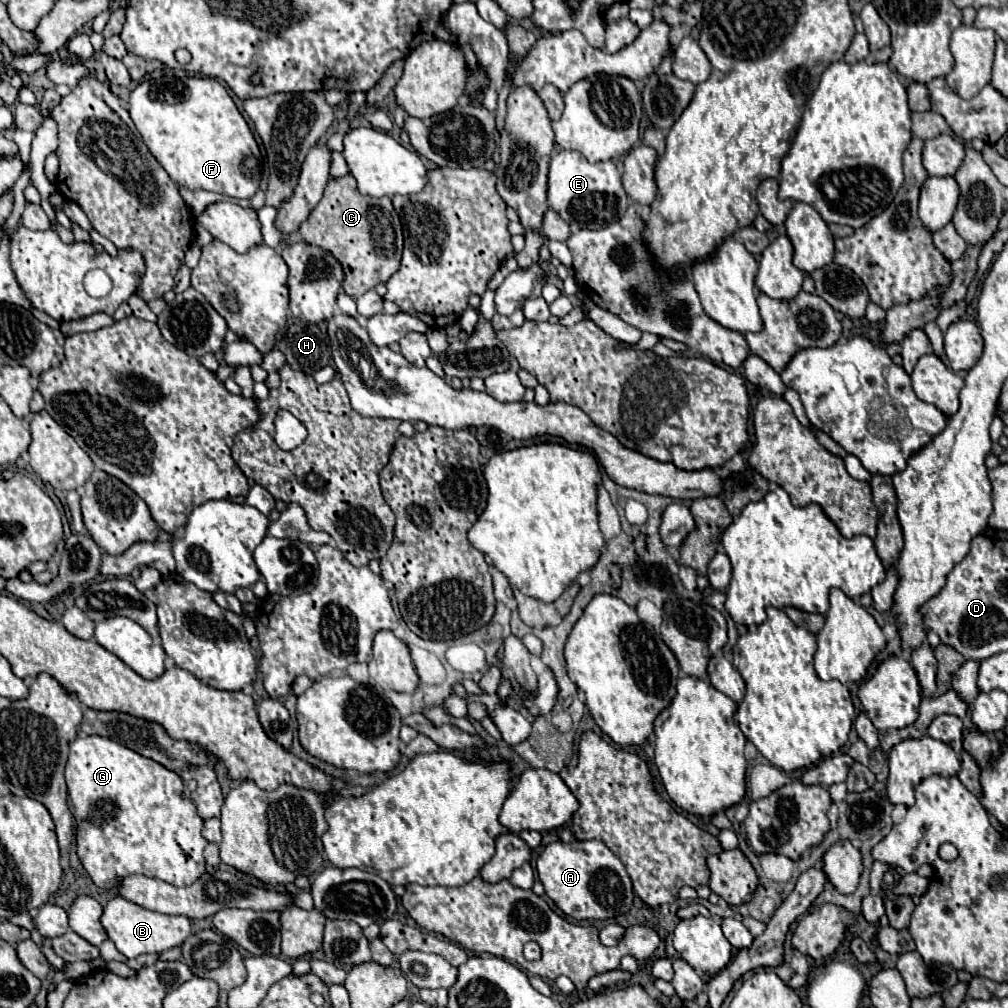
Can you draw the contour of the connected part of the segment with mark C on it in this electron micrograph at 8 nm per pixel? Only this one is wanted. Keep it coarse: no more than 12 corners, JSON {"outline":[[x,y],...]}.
{"outline":[[329,180],[301,224],[345,270],[343,290],[385,284],[403,252],[391,198]]}

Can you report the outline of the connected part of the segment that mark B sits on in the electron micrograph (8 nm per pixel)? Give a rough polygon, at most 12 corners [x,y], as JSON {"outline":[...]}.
{"outline":[[113,896],[101,916],[125,958],[161,954],[191,934],[187,916]]}

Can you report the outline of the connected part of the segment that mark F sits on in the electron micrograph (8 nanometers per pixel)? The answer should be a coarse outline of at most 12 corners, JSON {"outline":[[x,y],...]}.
{"outline":[[215,78],[141,82],[129,114],[179,186],[251,198],[261,152]]}

